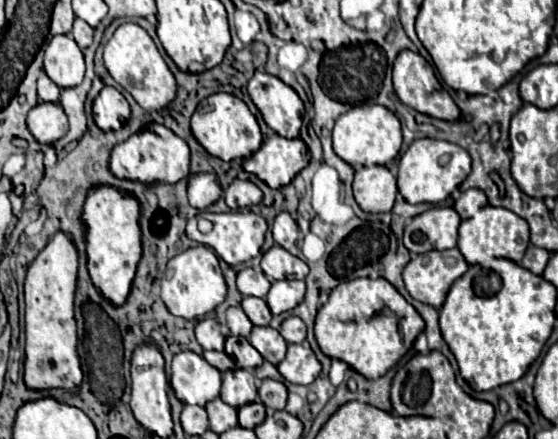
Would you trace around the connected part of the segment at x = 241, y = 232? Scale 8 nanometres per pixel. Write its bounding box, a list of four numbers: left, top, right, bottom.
[186,211,268,265]

